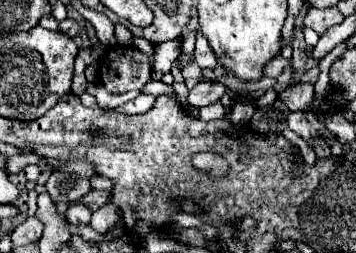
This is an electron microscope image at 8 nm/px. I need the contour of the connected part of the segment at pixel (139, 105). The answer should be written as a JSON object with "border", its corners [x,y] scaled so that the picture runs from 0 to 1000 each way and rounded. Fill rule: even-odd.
{"border":[[[393,375],[388,391],[376,391],[376,399],[365,399],[365,407],[348,407],[348,415],[326,423],[326,439],[348,447],[348,455],[410,447],[410,439],[416,439],[416,431],[433,415],[433,399],[438,399],[438,383],[427,383],[427,375]]]}

